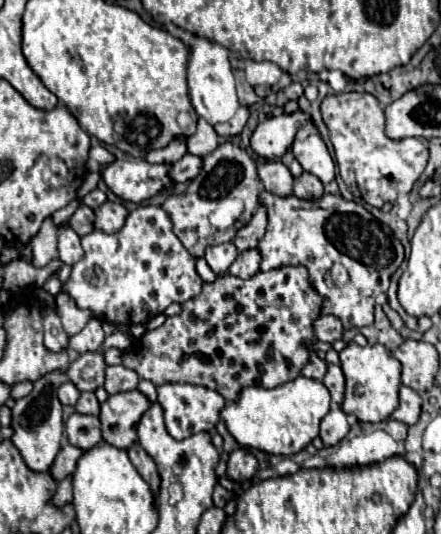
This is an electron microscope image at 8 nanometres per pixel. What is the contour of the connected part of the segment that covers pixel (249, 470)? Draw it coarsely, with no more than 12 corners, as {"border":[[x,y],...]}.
{"border":[[241,447],[229,455],[227,477],[245,483],[257,471],[257,457]]}

